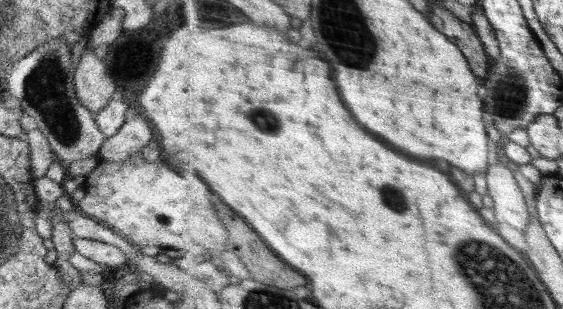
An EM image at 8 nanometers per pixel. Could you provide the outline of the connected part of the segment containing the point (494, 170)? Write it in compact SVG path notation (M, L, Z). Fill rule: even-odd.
M499 160L499 164L490 166L486 173L489 193L495 200L493 207L496 215L495 223L507 223L521 231L526 231L532 222L532 214L528 208L527 196L524 194L522 187L519 185L515 172L509 169L508 164L503 164Z

